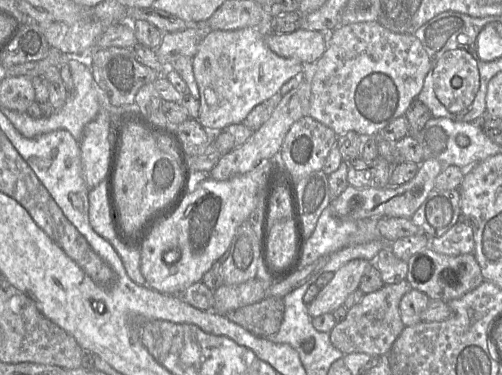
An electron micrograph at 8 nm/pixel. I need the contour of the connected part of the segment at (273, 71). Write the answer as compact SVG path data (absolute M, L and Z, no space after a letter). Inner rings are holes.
M270 20L255 27L204 33L192 63L200 95L197 120L206 130L216 133L230 125L243 123L255 106L278 97L286 82L302 76L307 70L299 59L283 58L269 49L265 40L271 33Z

